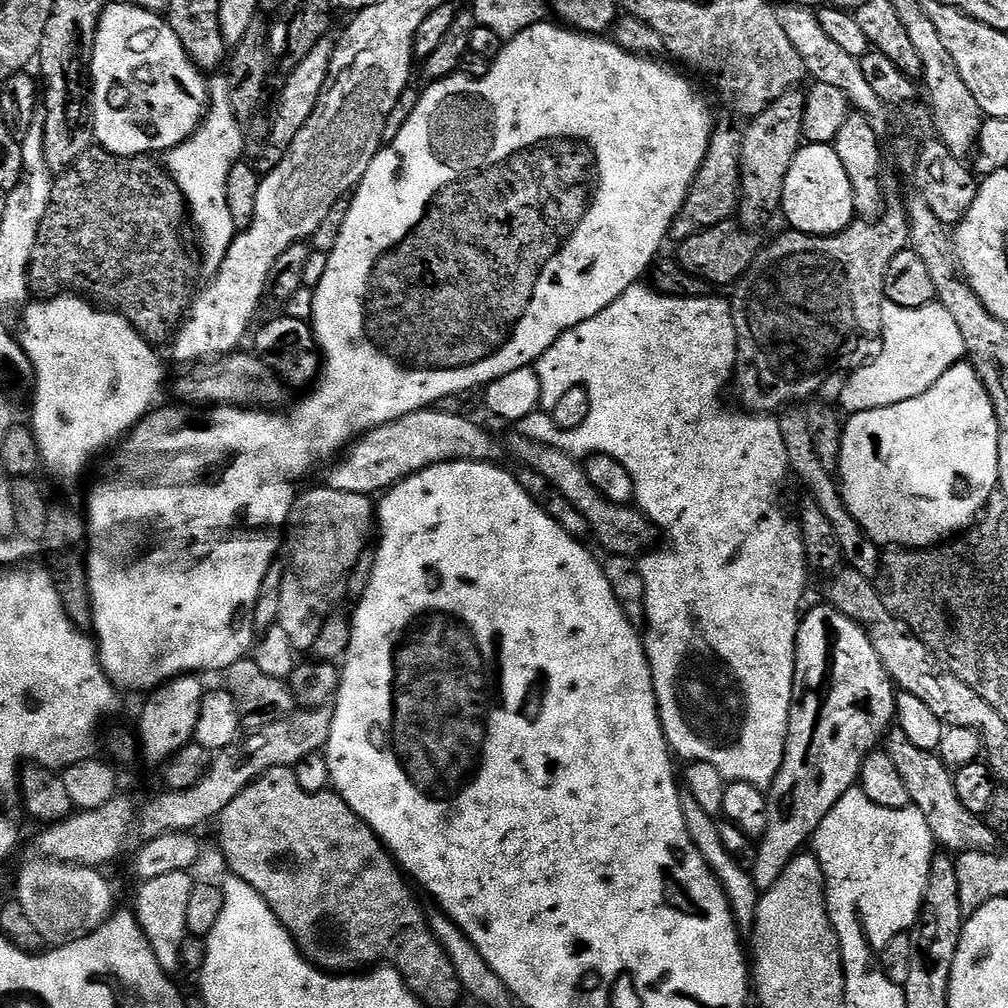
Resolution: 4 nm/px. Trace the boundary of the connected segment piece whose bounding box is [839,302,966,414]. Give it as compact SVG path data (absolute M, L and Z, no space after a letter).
M885 302L882 306L882 326L882 350L871 362L855 369L844 381L839 403L844 404L845 413L878 410L918 398L918 394L926 394L926 390L930 390L930 386L934 386L934 382L938 382L946 370L965 359L962 330L958 330L950 310L938 302L917 308Z

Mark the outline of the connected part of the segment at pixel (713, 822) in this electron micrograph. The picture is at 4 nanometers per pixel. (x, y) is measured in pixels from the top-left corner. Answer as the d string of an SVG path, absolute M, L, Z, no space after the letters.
M686 790L681 791L680 805L686 822L686 830L690 830L690 842L694 842L698 854L702 854L706 866L710 866L714 878L722 886L732 911L732 917L736 919L736 927L740 929L741 933L751 933L758 914L758 902L762 895L757 877L749 869L738 866L738 862L734 862L734 858L726 850L726 845L722 843L717 817L706 814L706 810L702 810L701 804L694 799L694 794L690 794Z

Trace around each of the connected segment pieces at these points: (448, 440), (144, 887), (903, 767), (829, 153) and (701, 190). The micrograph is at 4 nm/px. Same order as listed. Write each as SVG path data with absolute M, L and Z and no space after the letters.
M433 406L378 426L353 440L347 451L331 465L327 487L346 490L346 494L375 497L435 464L449 464L455 460L495 461L500 448L502 452L502 444L474 421L467 416L442 414Z
M187 872L162 874L160 878L143 881L139 885L140 893L136 896L136 921L140 923L140 929L154 950L154 958L158 958L158 966L162 966L162 970L169 974L181 971L182 942L190 934L186 926L186 910L190 907L190 890L193 883L193 877Z
M899 726L889 728L882 748L894 762L895 769L906 786L911 807L917 808L924 815L932 831L932 839L937 845L942 844L946 847L943 849L952 854L983 852L997 847L998 837L988 825L987 819L976 816L970 810L966 810L966 806L962 806L953 769L949 768L936 752L918 750L918 746L914 746L914 742L906 738Z
M805 143L798 150L794 162L790 162L790 174L786 174L786 186L782 186L780 207L782 216L788 219L789 229L811 236L836 236L854 222L856 216L854 190L850 190L850 178L846 178L846 170L842 167L842 161L838 159L832 144Z
M728 120L715 125L706 150L706 158L688 191L682 210L674 218L670 233L679 242L698 234L703 228L722 224L733 219L740 202L740 141L741 129L732 128Z

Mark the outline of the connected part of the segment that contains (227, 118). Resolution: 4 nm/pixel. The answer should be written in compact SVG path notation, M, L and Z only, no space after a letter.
M216 75L220 76L208 80L208 114L200 127L190 139L183 140L177 148L169 148L166 153L168 172L182 190L191 227L193 224L200 235L199 255L202 257L203 271L205 268L208 274L215 274L220 269L238 231L234 218L230 218L230 206L226 203L226 178L230 178L230 170L241 163L245 155L244 128L234 114L234 106L230 106L227 75Z

